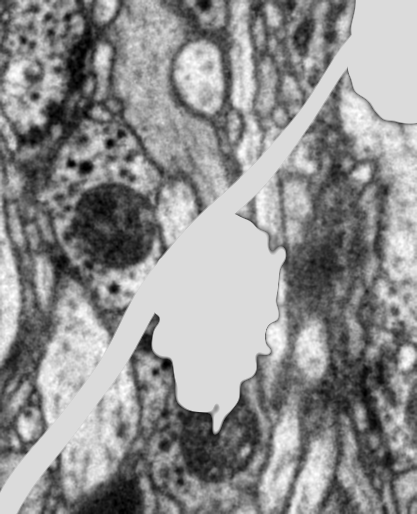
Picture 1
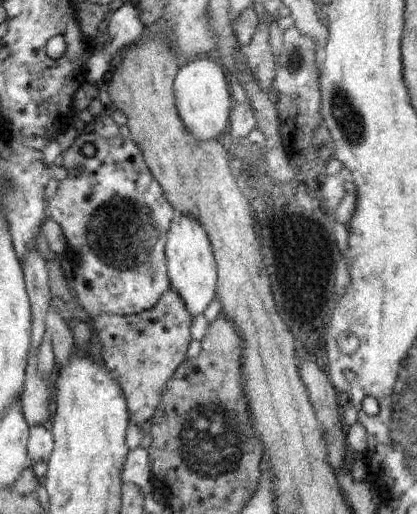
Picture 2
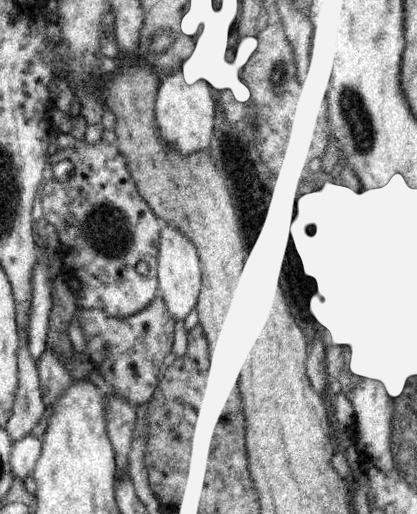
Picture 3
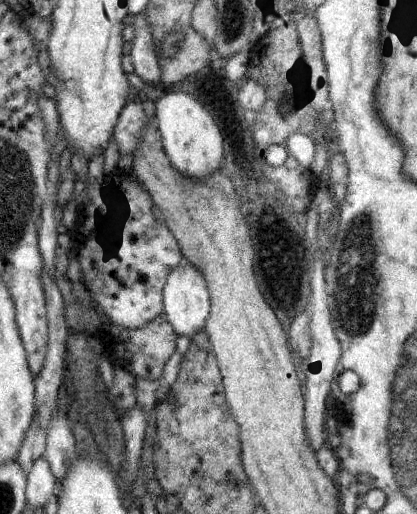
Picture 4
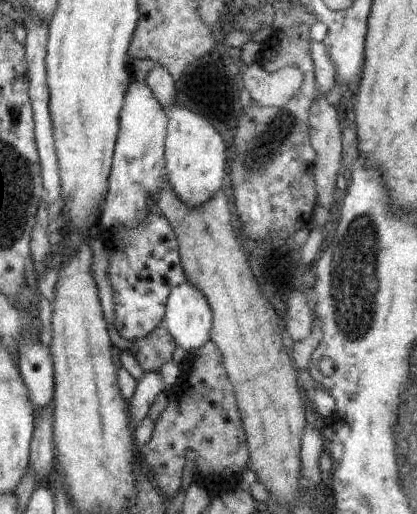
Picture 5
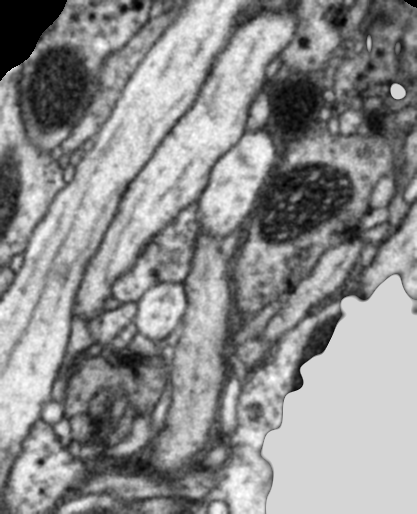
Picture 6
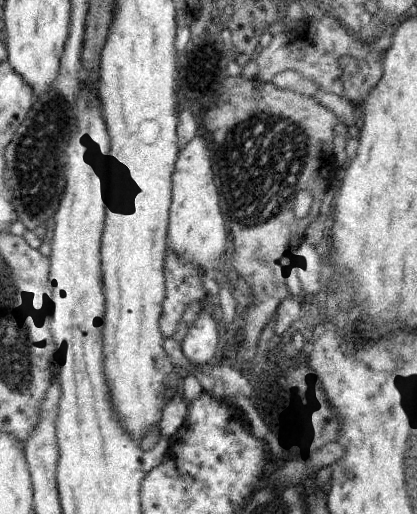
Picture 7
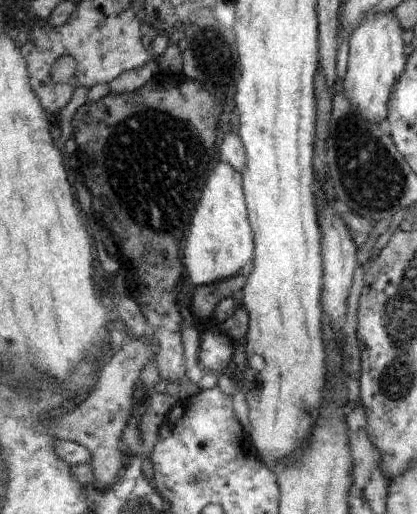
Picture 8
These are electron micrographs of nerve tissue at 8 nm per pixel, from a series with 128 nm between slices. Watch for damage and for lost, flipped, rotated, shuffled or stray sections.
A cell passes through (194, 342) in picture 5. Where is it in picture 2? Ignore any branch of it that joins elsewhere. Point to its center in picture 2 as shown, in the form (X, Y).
(191, 263)

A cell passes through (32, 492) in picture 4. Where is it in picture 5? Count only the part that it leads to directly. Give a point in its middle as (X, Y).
(39, 513)

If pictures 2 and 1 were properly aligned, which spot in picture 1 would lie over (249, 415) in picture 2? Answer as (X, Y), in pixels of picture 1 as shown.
(253, 418)

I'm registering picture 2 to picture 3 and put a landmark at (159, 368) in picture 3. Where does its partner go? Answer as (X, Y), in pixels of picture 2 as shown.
(166, 369)

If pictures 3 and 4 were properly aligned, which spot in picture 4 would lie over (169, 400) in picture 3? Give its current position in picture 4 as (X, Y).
(177, 401)

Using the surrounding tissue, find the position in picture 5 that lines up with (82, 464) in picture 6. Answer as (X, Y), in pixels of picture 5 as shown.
(206, 499)

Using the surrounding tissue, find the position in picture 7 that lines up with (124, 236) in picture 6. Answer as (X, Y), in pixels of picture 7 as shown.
(125, 282)

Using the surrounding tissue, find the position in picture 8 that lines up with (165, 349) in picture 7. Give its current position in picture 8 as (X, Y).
(251, 349)

